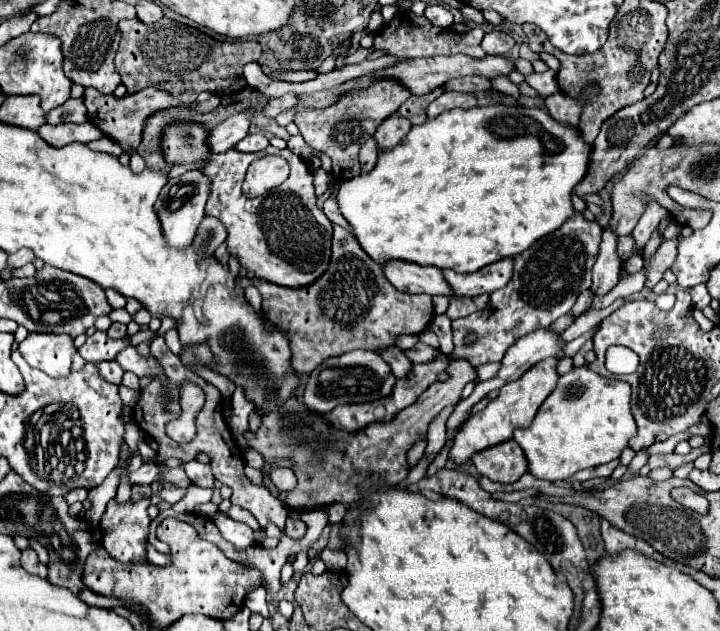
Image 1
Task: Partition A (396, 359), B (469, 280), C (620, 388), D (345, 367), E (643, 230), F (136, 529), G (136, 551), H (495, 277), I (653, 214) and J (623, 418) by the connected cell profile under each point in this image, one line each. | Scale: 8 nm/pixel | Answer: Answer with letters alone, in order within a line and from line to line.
A
B H
C J
D
E I
F G

